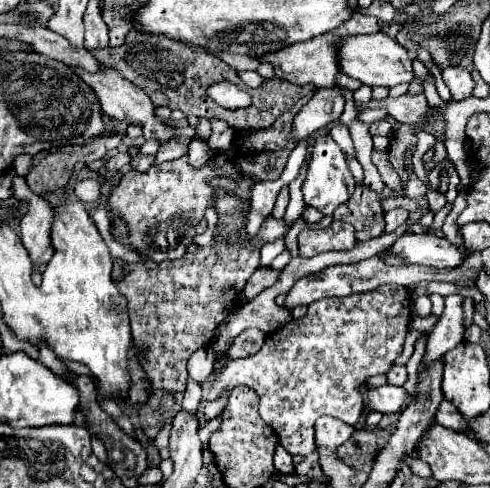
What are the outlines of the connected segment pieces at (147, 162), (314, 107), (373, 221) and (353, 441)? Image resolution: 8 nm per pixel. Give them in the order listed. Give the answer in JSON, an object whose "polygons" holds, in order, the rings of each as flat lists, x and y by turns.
{"polygons":[[[138,154,138,156,134,156,130,160,130,168,138,170,138,172,146,172,152,166,152,160,154,160,154,156,142,156,142,154]],[[316,90,312,100,300,108,300,112,292,120,290,142,296,144,306,140,312,132,340,118,344,110,344,98,338,90]],[[356,186,354,196,334,210,334,220,352,224,358,240,370,240,384,232,384,218,378,216,378,196,364,186]],[[356,430,342,446,338,446,336,456,360,472,370,472,378,454,376,434,370,430]]]}

